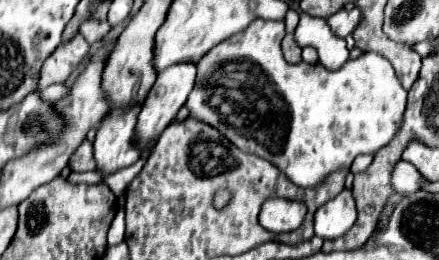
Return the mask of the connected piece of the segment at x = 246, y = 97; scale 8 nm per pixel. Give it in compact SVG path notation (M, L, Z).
M258 18L246 30L214 46L196 64L196 86L186 106L192 118L212 124L242 152L272 162L300 188L314 188L336 168L350 168L358 154L374 154L392 140L400 126L408 92L402 88L392 64L376 52L364 52L334 72L322 64L288 64L280 50L284 34L284 22Z

